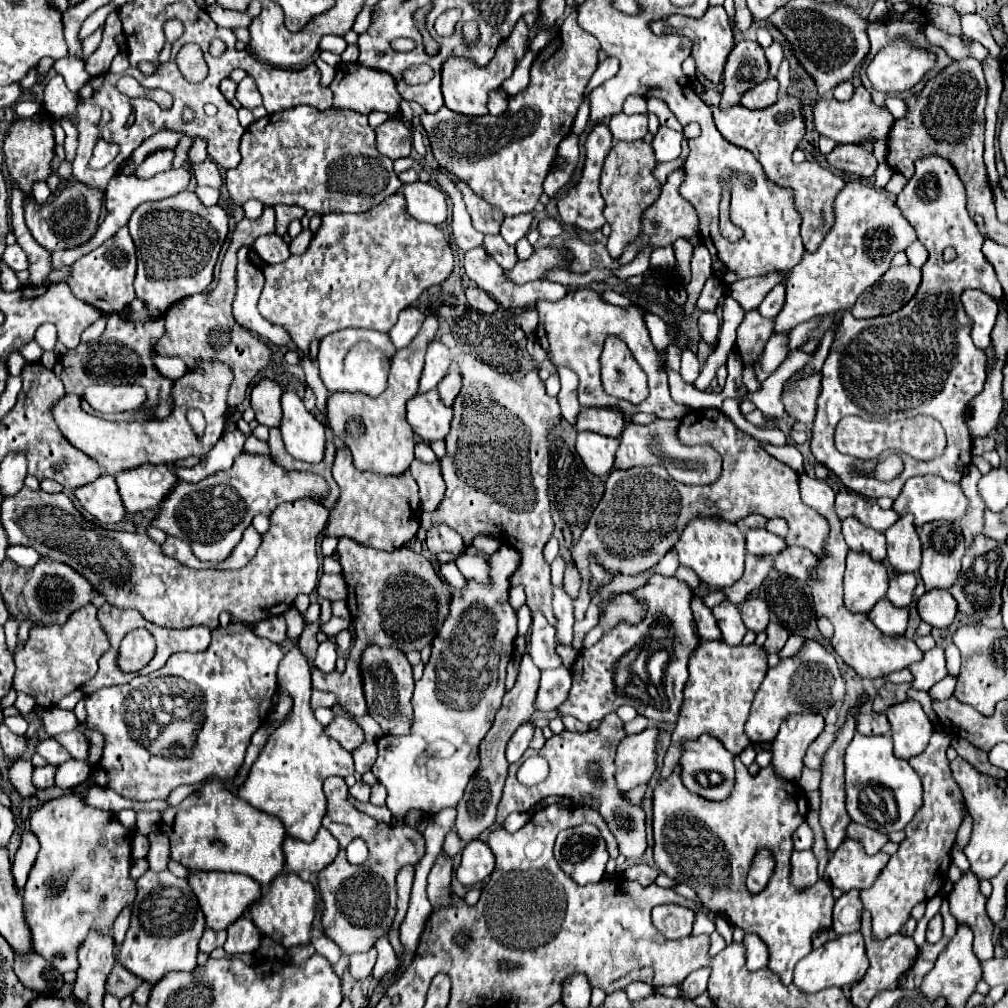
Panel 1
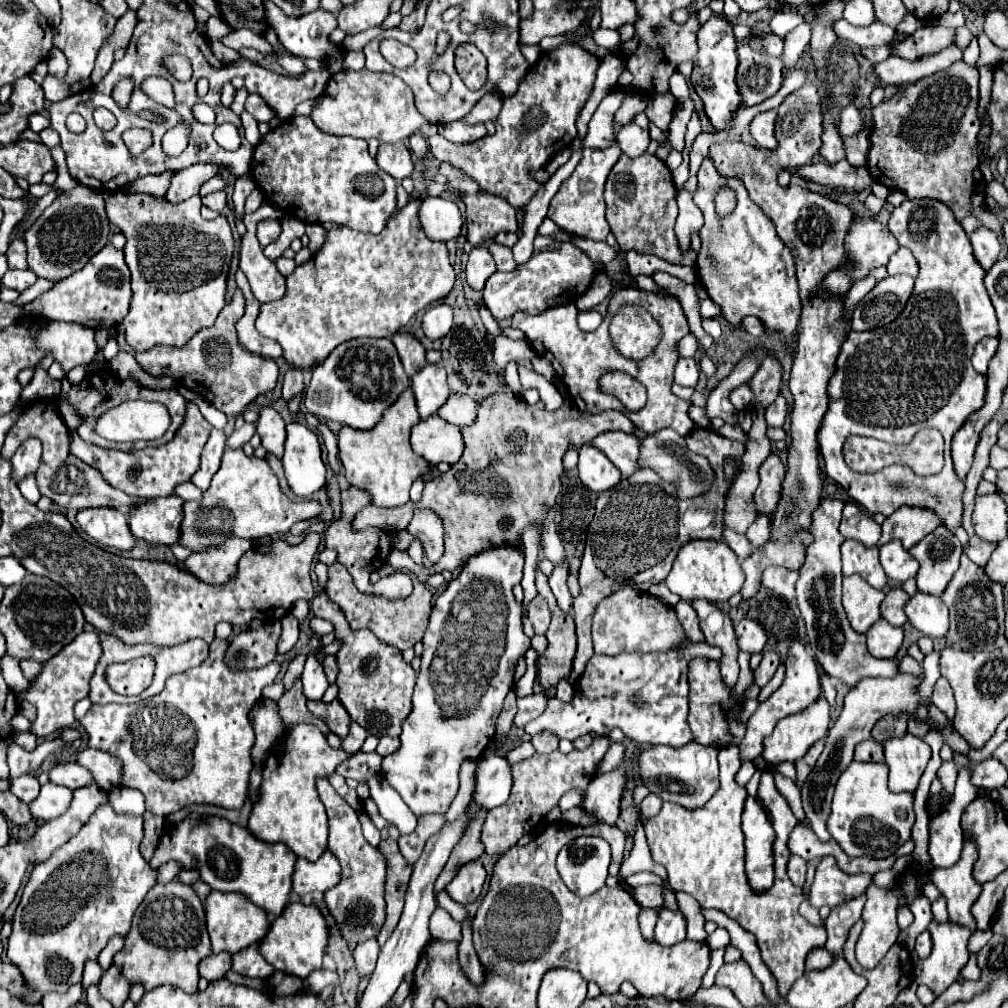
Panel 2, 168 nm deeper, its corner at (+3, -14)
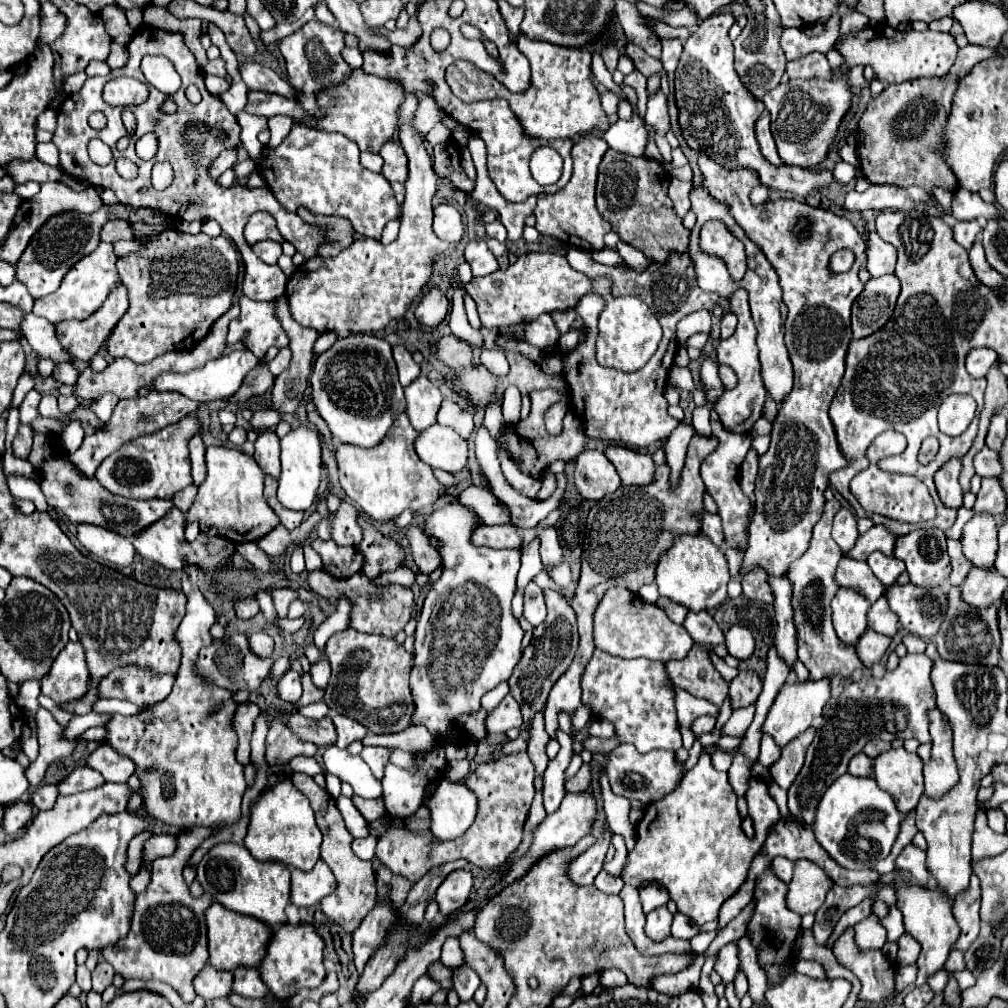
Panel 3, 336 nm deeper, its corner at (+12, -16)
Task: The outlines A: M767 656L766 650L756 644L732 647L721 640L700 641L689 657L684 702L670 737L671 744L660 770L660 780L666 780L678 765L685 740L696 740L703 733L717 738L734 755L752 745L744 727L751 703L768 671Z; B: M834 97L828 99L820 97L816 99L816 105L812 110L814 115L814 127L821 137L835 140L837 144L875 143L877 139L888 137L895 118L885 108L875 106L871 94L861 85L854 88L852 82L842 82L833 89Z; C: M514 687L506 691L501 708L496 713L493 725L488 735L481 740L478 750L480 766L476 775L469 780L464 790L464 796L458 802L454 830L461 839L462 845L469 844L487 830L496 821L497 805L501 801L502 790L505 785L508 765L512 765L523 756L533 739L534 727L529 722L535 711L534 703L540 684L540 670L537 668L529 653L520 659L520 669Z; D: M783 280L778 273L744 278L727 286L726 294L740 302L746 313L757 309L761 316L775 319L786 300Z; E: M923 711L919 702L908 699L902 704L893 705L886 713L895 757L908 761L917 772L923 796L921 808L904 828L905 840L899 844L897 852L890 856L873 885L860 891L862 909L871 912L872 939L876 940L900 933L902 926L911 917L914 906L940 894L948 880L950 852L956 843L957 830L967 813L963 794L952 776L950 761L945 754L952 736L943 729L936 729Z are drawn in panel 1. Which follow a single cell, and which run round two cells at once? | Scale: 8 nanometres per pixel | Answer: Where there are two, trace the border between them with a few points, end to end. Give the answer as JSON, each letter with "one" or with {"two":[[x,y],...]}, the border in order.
{"A":"one","B":{"two":[[854,88],[849,99],[840,101],[834,98]]},"C":{"two":[[528,721],[523,723],[510,736],[505,745],[504,758],[508,764]]},"D":{"two":[[782,284],[778,282],[758,303],[756,308]]},"E":{"two":[[936,729],[930,735],[924,749],[908,761]]}}

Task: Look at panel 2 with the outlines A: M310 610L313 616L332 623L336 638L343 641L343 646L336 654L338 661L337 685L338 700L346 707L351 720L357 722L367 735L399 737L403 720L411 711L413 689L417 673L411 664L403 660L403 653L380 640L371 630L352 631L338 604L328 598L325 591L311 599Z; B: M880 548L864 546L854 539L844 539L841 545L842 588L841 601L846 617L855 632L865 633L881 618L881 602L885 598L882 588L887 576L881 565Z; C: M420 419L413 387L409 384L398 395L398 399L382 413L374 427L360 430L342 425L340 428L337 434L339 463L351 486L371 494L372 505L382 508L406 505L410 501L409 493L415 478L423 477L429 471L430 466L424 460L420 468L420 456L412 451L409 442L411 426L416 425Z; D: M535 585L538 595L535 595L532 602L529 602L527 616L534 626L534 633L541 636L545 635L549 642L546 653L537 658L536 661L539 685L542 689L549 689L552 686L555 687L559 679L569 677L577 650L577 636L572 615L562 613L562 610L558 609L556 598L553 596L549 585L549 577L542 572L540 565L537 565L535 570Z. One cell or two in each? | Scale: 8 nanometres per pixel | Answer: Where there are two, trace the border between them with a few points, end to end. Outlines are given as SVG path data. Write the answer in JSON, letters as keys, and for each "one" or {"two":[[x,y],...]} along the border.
{"A":"one","B":{"two":[[843,576],[858,573],[871,585],[881,589]]},"C":"one","D":{"two":[[538,595],[545,600],[550,612],[550,621],[545,635]]}}

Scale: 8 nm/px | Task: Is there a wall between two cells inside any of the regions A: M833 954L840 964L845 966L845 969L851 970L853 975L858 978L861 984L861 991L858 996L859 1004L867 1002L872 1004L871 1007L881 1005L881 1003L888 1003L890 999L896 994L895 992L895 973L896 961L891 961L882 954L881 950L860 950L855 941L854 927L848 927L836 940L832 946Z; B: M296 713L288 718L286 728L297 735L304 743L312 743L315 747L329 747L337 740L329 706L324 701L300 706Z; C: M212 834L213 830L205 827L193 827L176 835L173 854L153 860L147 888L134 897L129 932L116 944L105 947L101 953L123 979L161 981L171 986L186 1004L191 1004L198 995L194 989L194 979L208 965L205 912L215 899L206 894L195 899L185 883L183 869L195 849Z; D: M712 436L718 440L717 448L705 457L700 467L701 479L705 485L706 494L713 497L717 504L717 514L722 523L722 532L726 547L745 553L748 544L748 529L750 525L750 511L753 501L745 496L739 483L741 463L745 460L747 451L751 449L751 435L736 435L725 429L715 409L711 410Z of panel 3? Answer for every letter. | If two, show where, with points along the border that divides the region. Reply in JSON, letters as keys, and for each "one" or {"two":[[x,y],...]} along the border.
{"A":"one","B":{"two":[[298,710],[310,719],[321,719],[330,716]]},"C":"one","D":"one"}

